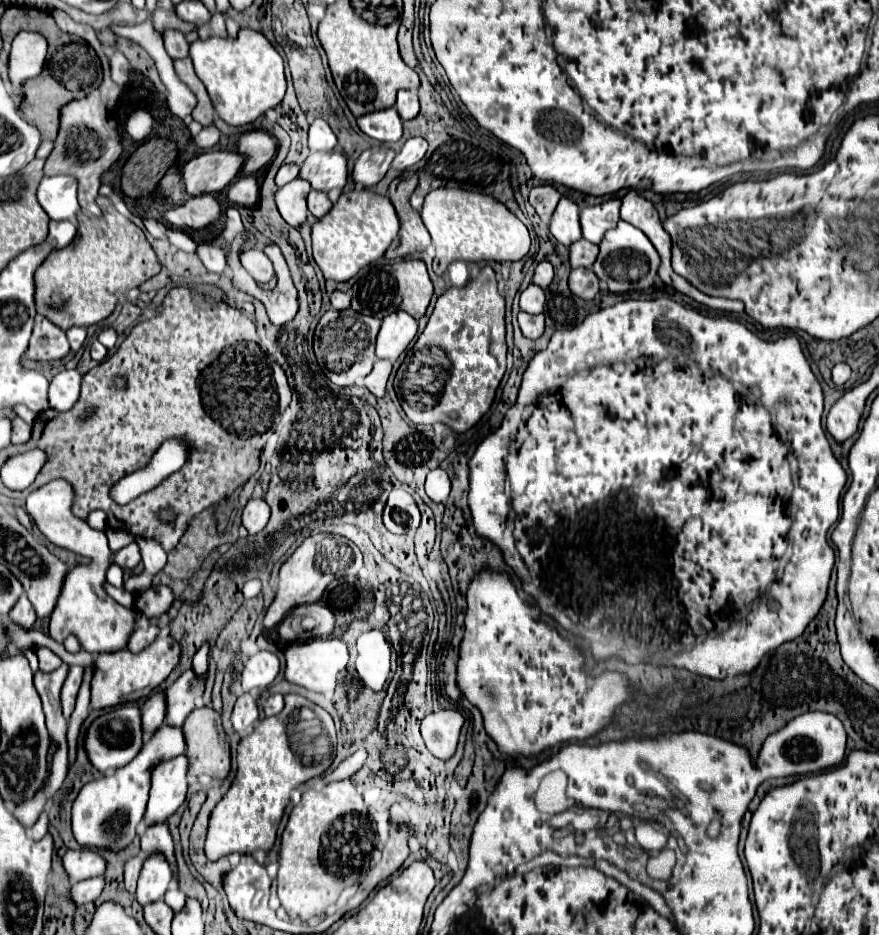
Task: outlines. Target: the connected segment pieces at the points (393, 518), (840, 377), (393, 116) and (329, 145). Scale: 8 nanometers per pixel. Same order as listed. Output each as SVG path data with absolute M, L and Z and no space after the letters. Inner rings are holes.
M393 490L383 510L383 524L393 534L407 534L419 528L421 514L411 494L405 490Z
M839 362L839 364L835 364L831 376L833 376L833 382L837 386L841 386L841 384L845 384L851 378L851 366L845 364L845 362Z
M385 108L377 112L369 112L357 118L357 126L369 138L379 142L397 142L403 134L401 118L397 116L395 108Z
M315 118L309 126L309 148L313 152L331 152L337 146L337 138L323 118Z

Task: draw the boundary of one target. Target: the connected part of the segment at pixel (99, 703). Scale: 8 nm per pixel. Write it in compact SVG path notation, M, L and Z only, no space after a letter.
M163 632L149 648L145 648L139 654L133 654L129 650L97 654L91 688L91 710L105 710L151 696L153 690L169 676L169 672L179 662L179 652L181 652L179 644L169 634Z

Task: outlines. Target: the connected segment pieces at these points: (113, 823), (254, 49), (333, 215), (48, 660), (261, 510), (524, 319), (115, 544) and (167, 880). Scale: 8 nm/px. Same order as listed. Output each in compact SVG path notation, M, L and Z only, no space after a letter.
M167 722L155 730L151 740L145 742L141 752L123 768L111 776L93 780L85 784L73 802L73 834L79 844L89 848L111 848L121 850L135 838L135 828L145 814L145 804L149 796L149 768L161 760L179 756L185 752L185 736L179 726L169 726Z
M241 28L237 38L213 36L213 38L207 38L205 42L195 40L189 48L189 56L191 56L193 66L195 66L197 76L201 78L201 82L205 84L205 88L209 92L209 98L215 106L217 116L231 126L243 126L243 124L257 120L265 110L277 106L285 96L287 84L285 84L285 74L283 74L283 60L279 56L279 52L271 46L271 42L257 30Z
M373 190L343 192L333 208L313 224L313 258L325 280L347 282L363 266L381 258L399 234L399 220L387 196Z
M45 646L35 648L35 652L37 652L37 656L39 656L39 668L41 668L43 672L51 672L51 670L55 670L55 668L59 668L59 666L63 664L61 658L59 658L55 652L51 652L49 648L45 648Z
M249 500L247 506L243 508L243 526L251 536L259 534L269 520L269 506L265 500Z
M519 312L519 328L521 328L523 336L537 340L543 334L543 328L545 328L543 314L533 316L533 314L527 314L527 312Z
M107 528L105 533L108 539L109 548L111 548L111 552L121 550L123 546L127 546L127 544L131 544L131 542L135 540L135 536L133 536L133 534L129 534L129 532L125 532L125 530Z
M153 852L143 860L135 898L139 900L141 906L163 900L163 894L171 886L171 880L173 880L171 864L161 852Z

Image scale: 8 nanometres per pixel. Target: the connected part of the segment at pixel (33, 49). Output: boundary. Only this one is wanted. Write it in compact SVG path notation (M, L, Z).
M21 30L13 38L9 52L9 84L17 106L25 98L23 96L25 80L39 76L45 68L45 60L47 60L47 38L43 34Z

